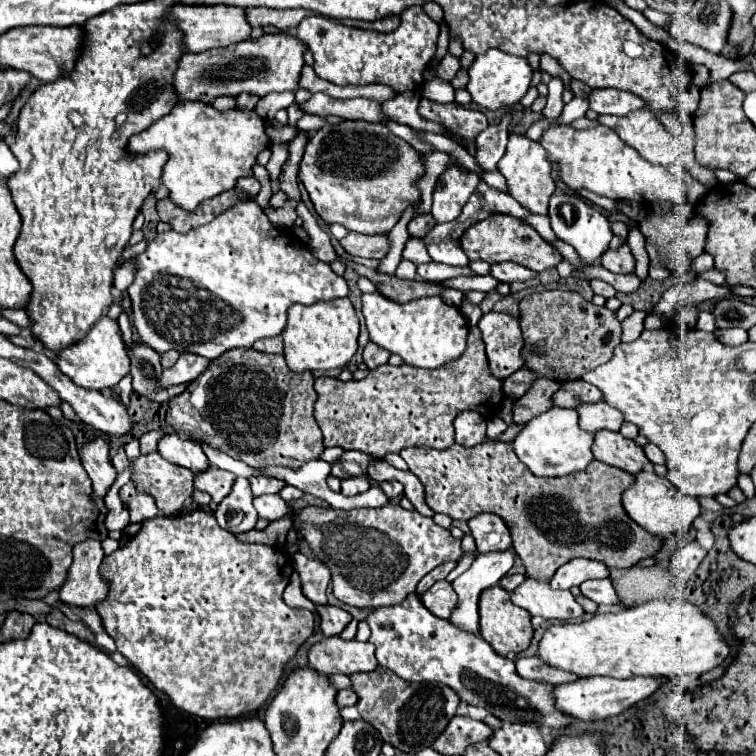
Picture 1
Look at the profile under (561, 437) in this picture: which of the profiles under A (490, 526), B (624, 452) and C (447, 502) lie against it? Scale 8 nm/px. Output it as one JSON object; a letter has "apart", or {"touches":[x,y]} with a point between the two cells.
{"A":"apart","B":{"touches":[591,446]},"C":{"touches":[543,476]}}

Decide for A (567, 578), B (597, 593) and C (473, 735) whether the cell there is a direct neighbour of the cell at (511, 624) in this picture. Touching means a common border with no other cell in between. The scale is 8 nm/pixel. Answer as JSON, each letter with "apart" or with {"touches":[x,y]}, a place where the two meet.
{"A":"apart","B":"apart","C":"apart"}

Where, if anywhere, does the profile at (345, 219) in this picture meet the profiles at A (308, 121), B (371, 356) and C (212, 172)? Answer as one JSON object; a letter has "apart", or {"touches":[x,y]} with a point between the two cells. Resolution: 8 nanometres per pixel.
{"A":{"touches":[318,129]},"B":"apart","C":"apart"}

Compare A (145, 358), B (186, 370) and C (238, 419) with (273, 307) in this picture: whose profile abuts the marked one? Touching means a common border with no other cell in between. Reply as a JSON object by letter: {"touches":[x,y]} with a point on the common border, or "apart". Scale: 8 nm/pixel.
{"A":{"touches":[150,347]},"B":{"touches":[196,354]},"C":{"touches":[241,347]}}

